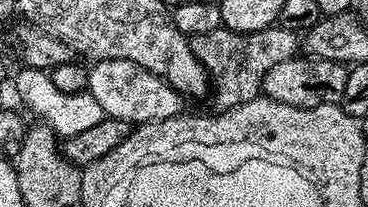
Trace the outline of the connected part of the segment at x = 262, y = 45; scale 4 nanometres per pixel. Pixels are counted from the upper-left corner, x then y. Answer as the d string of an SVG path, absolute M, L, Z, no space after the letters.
M277 26L255 32L234 32L231 28L220 27L212 34L189 37L190 48L210 75L210 87L214 96L215 109L229 110L249 100L255 100L262 92L262 83L279 62L299 55L300 36Z

